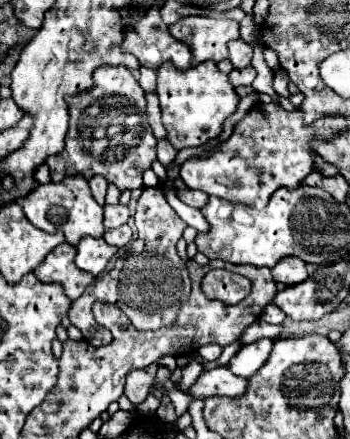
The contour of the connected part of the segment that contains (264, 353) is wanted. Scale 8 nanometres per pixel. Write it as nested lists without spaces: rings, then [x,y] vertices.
[[[259,339],[255,343],[243,345],[235,353],[235,357],[227,363],[229,365],[229,371],[233,371],[235,375],[245,377],[245,379],[251,377],[267,361],[267,357],[271,353],[271,347],[273,347],[273,341],[271,339]]]

